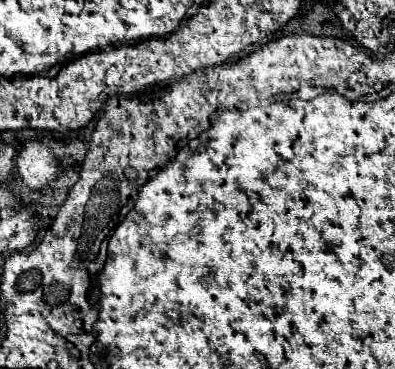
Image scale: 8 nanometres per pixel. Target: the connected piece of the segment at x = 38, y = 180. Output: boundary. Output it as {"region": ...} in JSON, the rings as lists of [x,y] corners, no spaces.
{"region":[[[27,141],[17,155],[21,181],[31,189],[41,189],[57,179],[57,159],[41,141]]]}

